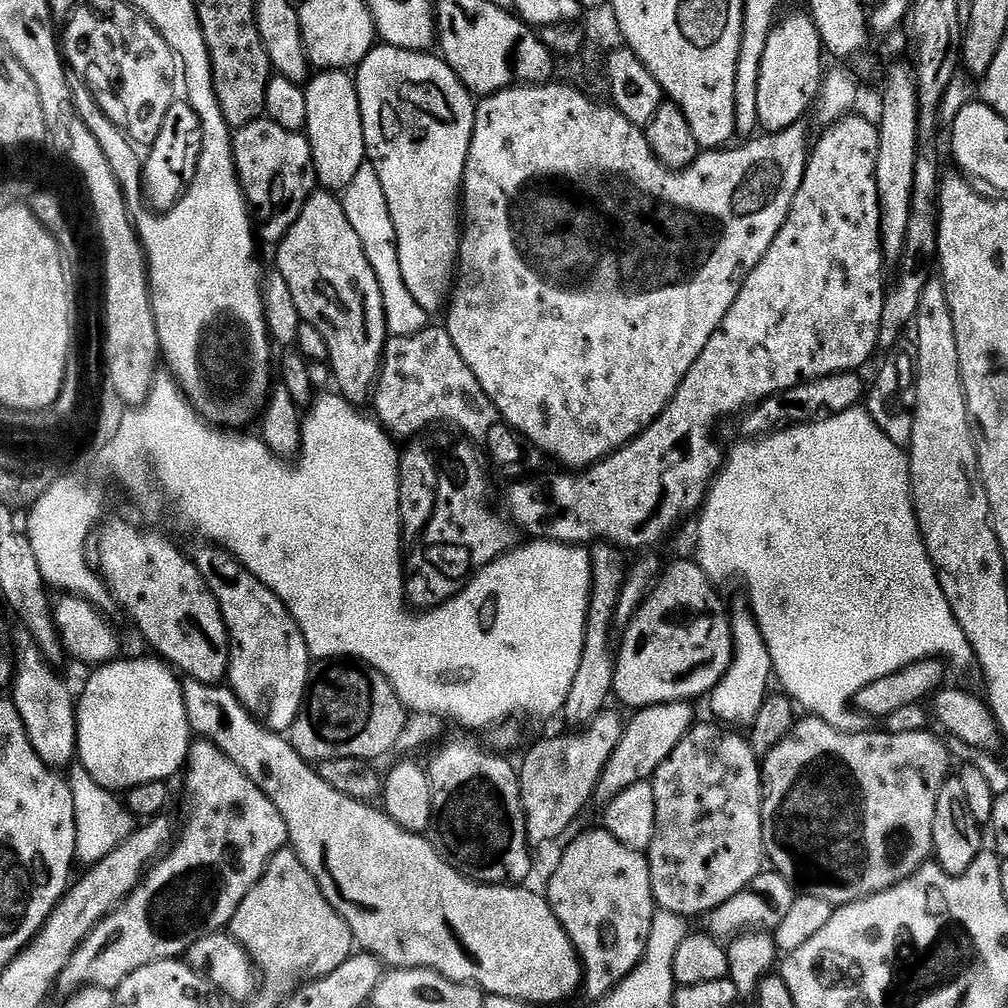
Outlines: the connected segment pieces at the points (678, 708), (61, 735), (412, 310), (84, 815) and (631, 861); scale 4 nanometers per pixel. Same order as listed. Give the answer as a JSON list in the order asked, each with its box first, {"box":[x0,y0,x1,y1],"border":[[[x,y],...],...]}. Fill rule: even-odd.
[{"box":[595,703,694,802],"border":[[[676,703],[650,705],[631,713],[630,719],[625,723],[624,733],[614,746],[614,754],[610,754],[610,762],[600,775],[600,781],[596,787],[595,799],[607,802],[615,798],[626,788],[643,780],[651,781],[655,776],[658,766],[670,758],[674,746],[682,742],[682,738],[692,728],[694,717],[692,717],[691,703]]]},{"box":[10,634,78,770],"border":[[[21,634],[15,637],[16,675],[10,688],[10,699],[16,705],[18,714],[26,726],[26,734],[30,738],[30,746],[46,762],[49,768],[64,770],[77,759],[76,739],[78,726],[76,725],[77,701],[74,692],[67,688],[56,677],[57,669],[44,659],[40,647],[34,643],[31,636]]]},{"box":[342,163,430,336],"border":[[[364,163],[354,174],[354,182],[342,193],[342,203],[346,210],[346,218],[350,218],[350,226],[354,226],[354,234],[358,234],[358,242],[362,242],[362,250],[366,250],[366,262],[374,270],[378,278],[378,286],[382,290],[382,302],[386,310],[389,336],[413,336],[429,327],[430,316],[414,302],[410,290],[406,290],[406,282],[402,280],[402,266],[398,262],[394,222],[390,222],[390,210],[386,206],[386,194],[382,194],[382,182],[378,182],[378,170],[370,163]]]},{"box":[68,762,138,868],"border":[[[79,762],[69,767],[68,781],[74,797],[76,860],[82,867],[89,868],[112,853],[135,832],[138,822],[134,815],[123,807],[121,801],[119,804],[115,793],[94,782],[94,778]]]},{"box":[546,826,658,1001],"border":[[[597,826],[593,832],[584,832],[569,842],[568,849],[561,854],[548,880],[546,899],[580,955],[583,991],[588,991],[589,1001],[600,1000],[614,990],[618,982],[628,977],[634,966],[638,966],[650,938],[650,926],[658,909],[652,893],[647,855],[636,852],[630,846],[622,846],[614,834]]]}]

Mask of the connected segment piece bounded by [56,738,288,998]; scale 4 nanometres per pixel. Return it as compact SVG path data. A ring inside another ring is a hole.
M196 738L191 741L186 761L187 772L188 777L185 778L184 784L188 787L189 820L188 829L184 832L184 841L180 845L177 843L163 859L151 865L151 868L145 873L145 877L136 887L135 892L108 915L96 927L96 930L90 933L79 947L76 948L75 954L71 956L70 962L67 963L65 970L63 970L57 980L56 990L58 994L60 992L63 995L62 997L69 998L86 986L96 986L115 991L126 977L134 973L135 970L141 969L142 966L152 965L156 961L177 959L185 955L194 942L198 942L206 936L211 936L215 932L225 931L231 925L234 914L242 902L242 898L246 898L246 894L250 894L253 886L260 881L262 874L268 869L268 863L274 858L274 854L285 851L288 844L288 827L282 818L282 814L278 814L278 806L274 806L274 802L270 802L270 798L266 798L266 794L262 794L262 790L258 790L258 786L254 786L254 782L250 782L250 778L246 778L244 771L234 762L230 762L230 758L226 758L226 754L222 754L222 750L218 750L218 746L214 746L211 740Z

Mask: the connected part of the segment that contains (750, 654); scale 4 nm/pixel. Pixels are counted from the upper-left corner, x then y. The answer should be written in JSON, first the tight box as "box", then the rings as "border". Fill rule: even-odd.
{"box":[710,603,774,730],"border":[[[747,603],[731,605],[732,622],[732,661],[718,686],[710,694],[712,712],[721,725],[731,726],[736,730],[747,729],[758,718],[758,710],[762,710],[762,702],[770,694],[768,683],[773,683],[774,673],[770,650],[766,650],[766,642],[762,632],[758,630],[752,609]]]}

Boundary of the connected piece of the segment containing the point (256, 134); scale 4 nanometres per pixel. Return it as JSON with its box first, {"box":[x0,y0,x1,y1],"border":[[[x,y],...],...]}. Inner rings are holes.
{"box":[232,118,318,246],"border":[[[261,118],[235,129],[232,156],[236,159],[236,173],[244,191],[244,199],[248,202],[257,237],[271,246],[279,245],[286,238],[290,226],[298,222],[302,206],[306,206],[318,188],[307,135],[304,132],[282,130],[278,122]]]}

